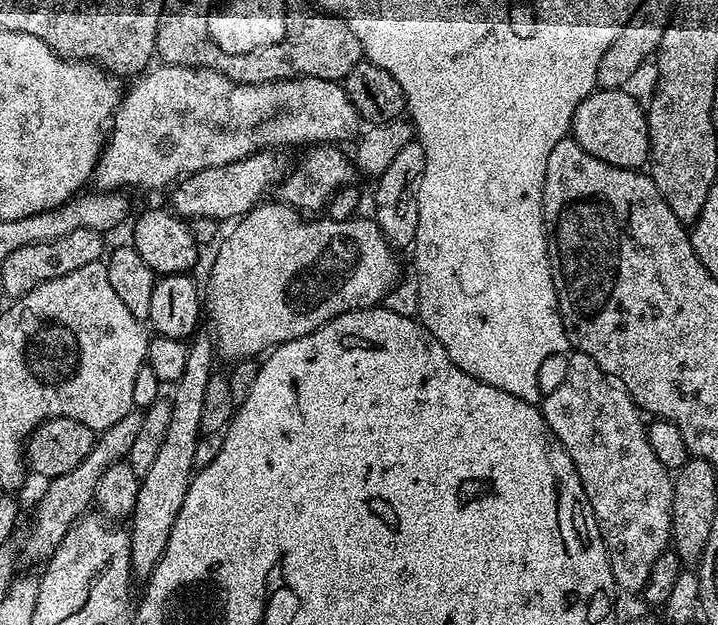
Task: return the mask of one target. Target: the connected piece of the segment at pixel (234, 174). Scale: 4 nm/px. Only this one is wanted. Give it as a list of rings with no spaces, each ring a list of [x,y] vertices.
[[[276,150],[255,152],[238,162],[214,166],[206,170],[189,172],[175,185],[171,207],[177,216],[191,222],[196,219],[214,219],[219,222],[235,221],[265,199],[268,191],[275,189],[289,171],[290,164]]]

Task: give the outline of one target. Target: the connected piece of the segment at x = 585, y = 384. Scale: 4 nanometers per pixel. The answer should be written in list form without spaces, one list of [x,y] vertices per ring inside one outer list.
[[[574,351],[567,357],[568,369],[564,381],[545,395],[542,400],[544,420],[552,433],[562,442],[578,470],[578,478],[586,490],[586,498],[596,515],[596,524],[608,551],[608,561],[616,579],[616,587],[621,593],[643,593],[646,578],[658,554],[669,551],[672,538],[672,481],[669,469],[658,462],[654,450],[650,450],[648,429],[641,409],[636,407],[632,397],[617,387],[605,384],[601,370],[596,371],[598,362],[594,358],[584,359],[584,352],[578,356]]]

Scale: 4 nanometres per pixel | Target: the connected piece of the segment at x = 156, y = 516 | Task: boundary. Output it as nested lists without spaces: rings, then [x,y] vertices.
[[[197,335],[191,341],[188,349],[186,371],[171,389],[170,427],[166,430],[166,439],[162,441],[162,446],[158,449],[156,461],[151,464],[149,472],[140,477],[138,502],[134,502],[134,510],[130,517],[132,528],[130,527],[128,533],[131,538],[132,575],[140,582],[147,581],[158,566],[166,550],[166,542],[170,542],[170,530],[174,530],[178,510],[182,510],[182,502],[186,502],[186,490],[197,471],[194,466],[194,450],[202,435],[200,427],[202,426],[202,405],[204,405],[206,394],[206,382],[210,382],[214,374],[214,368],[212,368],[213,341],[207,335],[206,337],[199,336]]]

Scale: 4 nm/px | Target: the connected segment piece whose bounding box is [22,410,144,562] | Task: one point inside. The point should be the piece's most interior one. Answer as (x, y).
(66, 501)

